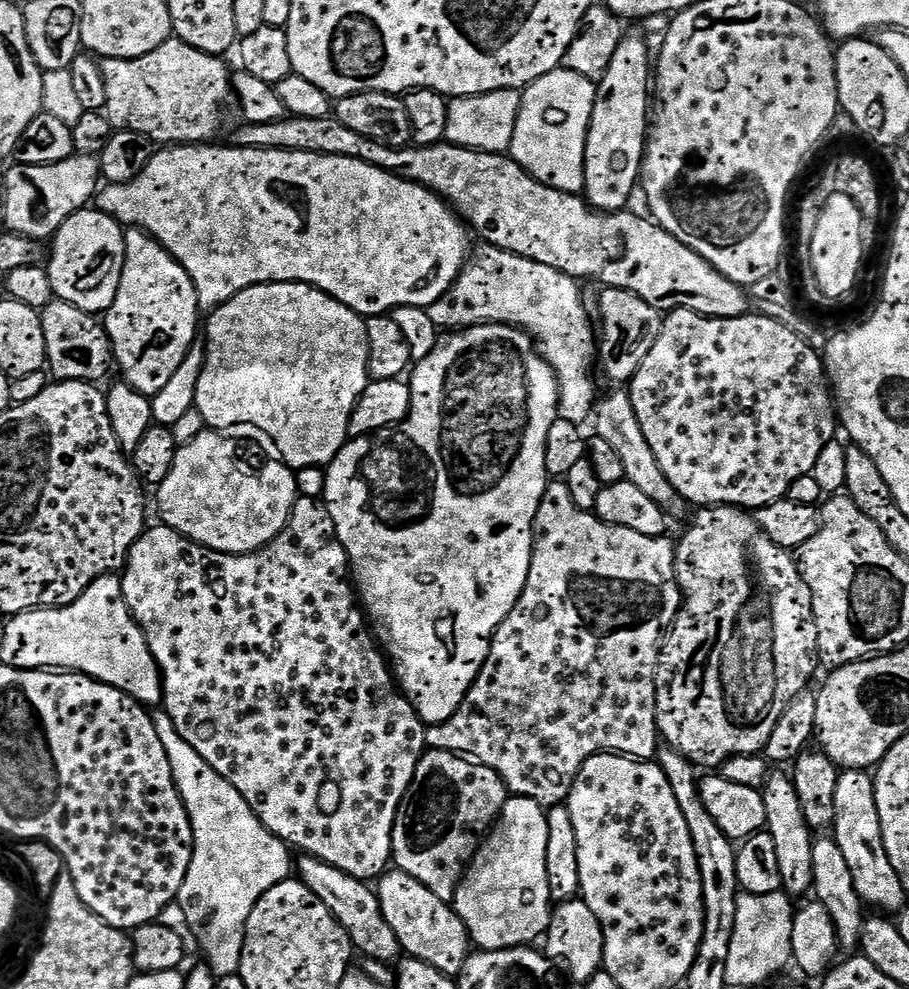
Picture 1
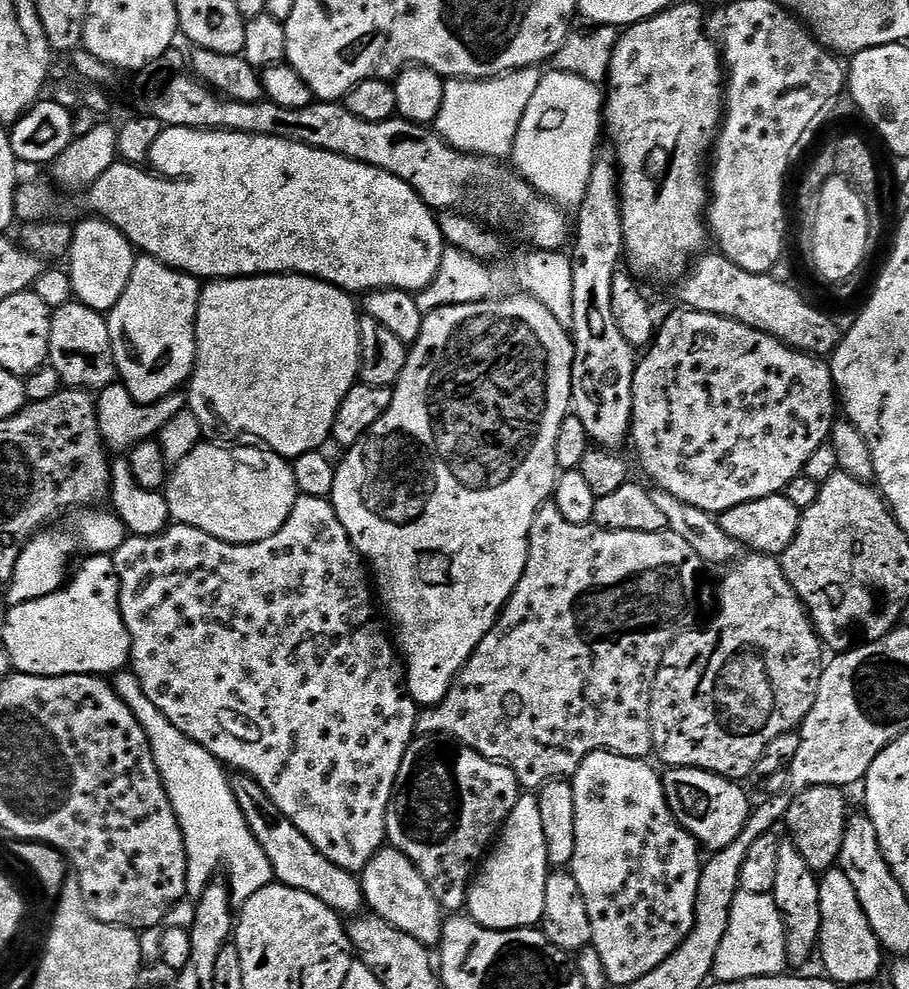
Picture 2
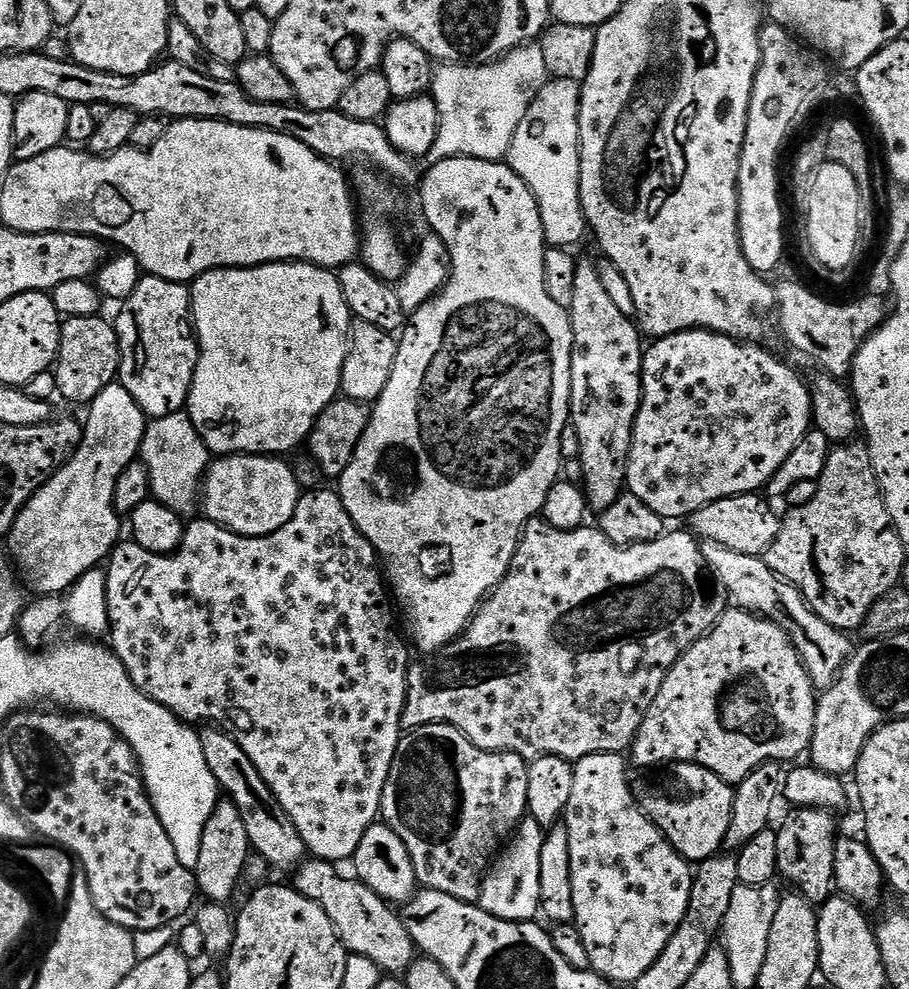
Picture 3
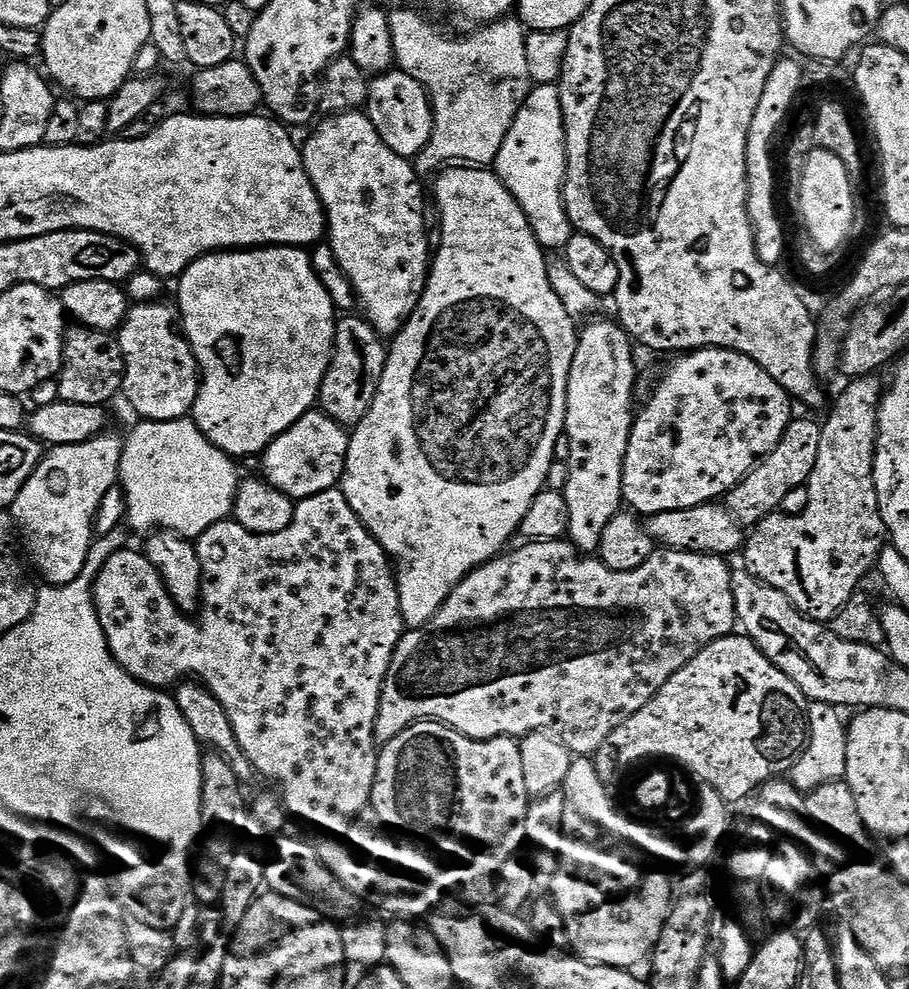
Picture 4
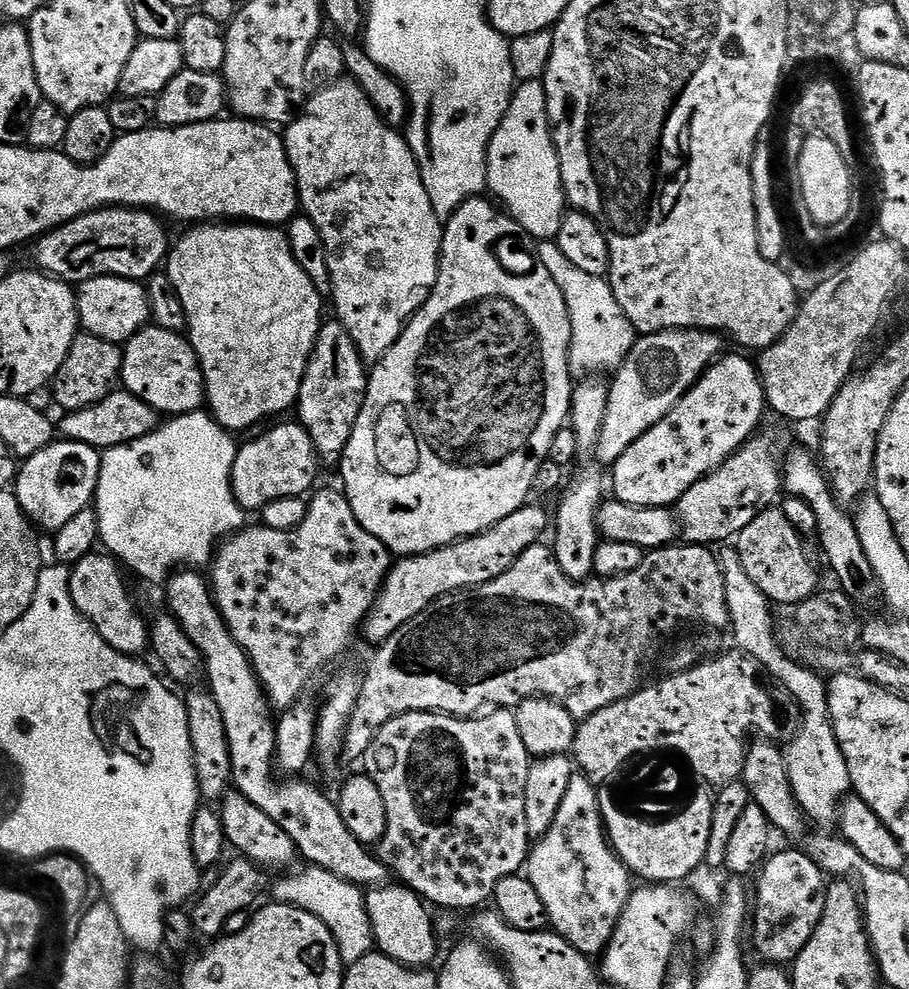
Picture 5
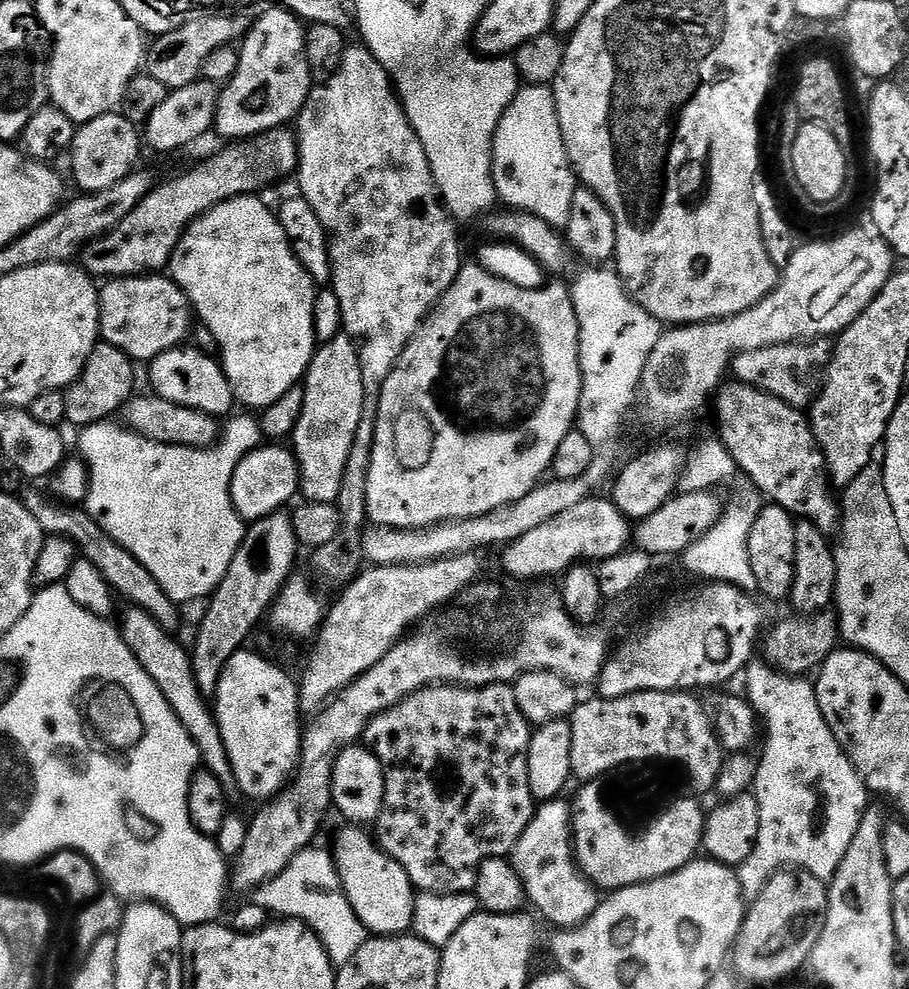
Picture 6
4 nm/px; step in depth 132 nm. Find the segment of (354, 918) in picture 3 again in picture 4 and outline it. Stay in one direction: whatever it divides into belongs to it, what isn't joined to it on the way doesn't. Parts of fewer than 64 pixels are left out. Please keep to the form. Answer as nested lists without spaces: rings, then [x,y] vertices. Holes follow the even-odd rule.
[[[277,835],[271,841],[271,844],[273,843],[272,857],[270,855],[267,857],[264,866],[264,882],[267,891],[298,901],[308,898],[304,896],[321,896],[319,907],[323,915],[336,922],[348,919],[351,921],[353,919],[351,916],[355,914],[358,907],[356,895],[346,890],[346,886],[342,886],[342,882],[338,882],[338,878],[334,878],[334,874],[330,874],[326,866],[322,866],[315,847],[311,843],[307,844],[296,836],[288,835]]]

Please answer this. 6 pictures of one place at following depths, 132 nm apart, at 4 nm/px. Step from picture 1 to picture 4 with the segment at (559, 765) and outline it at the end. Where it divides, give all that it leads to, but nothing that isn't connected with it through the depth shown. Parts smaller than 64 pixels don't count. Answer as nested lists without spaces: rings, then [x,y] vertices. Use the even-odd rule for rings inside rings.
[[[565,538],[562,540],[528,540],[520,542],[516,549],[505,551],[503,554],[496,556],[493,560],[488,560],[480,568],[475,568],[473,572],[463,580],[461,584],[456,585],[455,590],[442,602],[441,606],[432,617],[419,626],[412,626],[404,633],[404,637],[398,642],[398,646],[394,650],[394,654],[390,658],[390,668],[386,670],[386,682],[382,682],[382,698],[380,699],[380,713],[376,719],[376,743],[383,746],[386,742],[390,742],[390,738],[394,738],[406,730],[411,724],[417,720],[441,720],[443,724],[448,724],[454,730],[458,730],[462,734],[466,734],[475,740],[489,740],[494,736],[510,736],[513,738],[523,738],[529,732],[537,732],[539,730],[547,730],[555,732],[557,736],[562,737],[566,742],[568,749],[576,756],[591,757],[600,749],[600,743],[610,735],[610,733],[619,726],[621,718],[625,716],[633,716],[638,710],[642,710],[642,706],[646,706],[646,702],[650,702],[658,694],[658,690],[662,690],[662,686],[666,686],[666,682],[670,678],[674,678],[674,674],[678,674],[678,670],[682,670],[682,666],[686,666],[691,660],[699,654],[703,648],[710,646],[710,642],[721,640],[723,636],[731,636],[737,631],[738,621],[736,619],[736,603],[734,602],[734,594],[732,593],[732,568],[729,561],[723,556],[718,556],[710,552],[690,552],[686,548],[666,548],[661,547],[650,558],[646,558],[646,562],[642,562],[642,566],[638,566],[638,570],[614,570],[606,565],[592,554],[579,552],[572,545],[571,540]]]

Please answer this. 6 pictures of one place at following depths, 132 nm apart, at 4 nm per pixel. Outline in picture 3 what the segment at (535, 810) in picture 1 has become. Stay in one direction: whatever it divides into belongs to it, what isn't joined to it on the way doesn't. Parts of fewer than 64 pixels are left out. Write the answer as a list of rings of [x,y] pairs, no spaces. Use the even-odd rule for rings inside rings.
[[[525,815],[506,847],[489,867],[480,887],[480,907],[503,920],[532,922],[540,912],[540,879],[542,878],[542,842],[546,830]]]

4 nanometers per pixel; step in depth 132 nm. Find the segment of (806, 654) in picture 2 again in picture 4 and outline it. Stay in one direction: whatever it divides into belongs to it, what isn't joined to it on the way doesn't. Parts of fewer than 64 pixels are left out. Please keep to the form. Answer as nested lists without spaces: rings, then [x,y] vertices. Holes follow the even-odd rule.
[[[743,634],[723,636],[721,640],[710,642],[710,646],[703,648],[691,662],[686,666],[682,666],[682,670],[678,670],[678,674],[674,674],[674,678],[670,678],[666,682],[666,686],[662,686],[662,690],[658,690],[656,697],[650,702],[646,702],[646,706],[642,706],[642,710],[638,710],[633,716],[623,717],[619,726],[600,743],[600,749],[594,753],[594,763],[601,776],[611,778],[611,776],[618,775],[627,764],[632,764],[635,760],[642,759],[643,756],[652,756],[648,758],[671,758],[676,763],[684,765],[685,769],[691,770],[697,777],[700,775],[704,779],[703,783],[707,787],[718,790],[720,796],[725,798],[733,796],[736,800],[744,800],[751,792],[753,795],[764,780],[773,775],[772,767],[775,764],[780,764],[783,760],[788,759],[788,761],[791,761],[807,744],[809,703],[808,697],[802,694],[802,690],[798,690],[796,683],[784,674],[778,666],[774,666],[771,658],[749,636]]]

